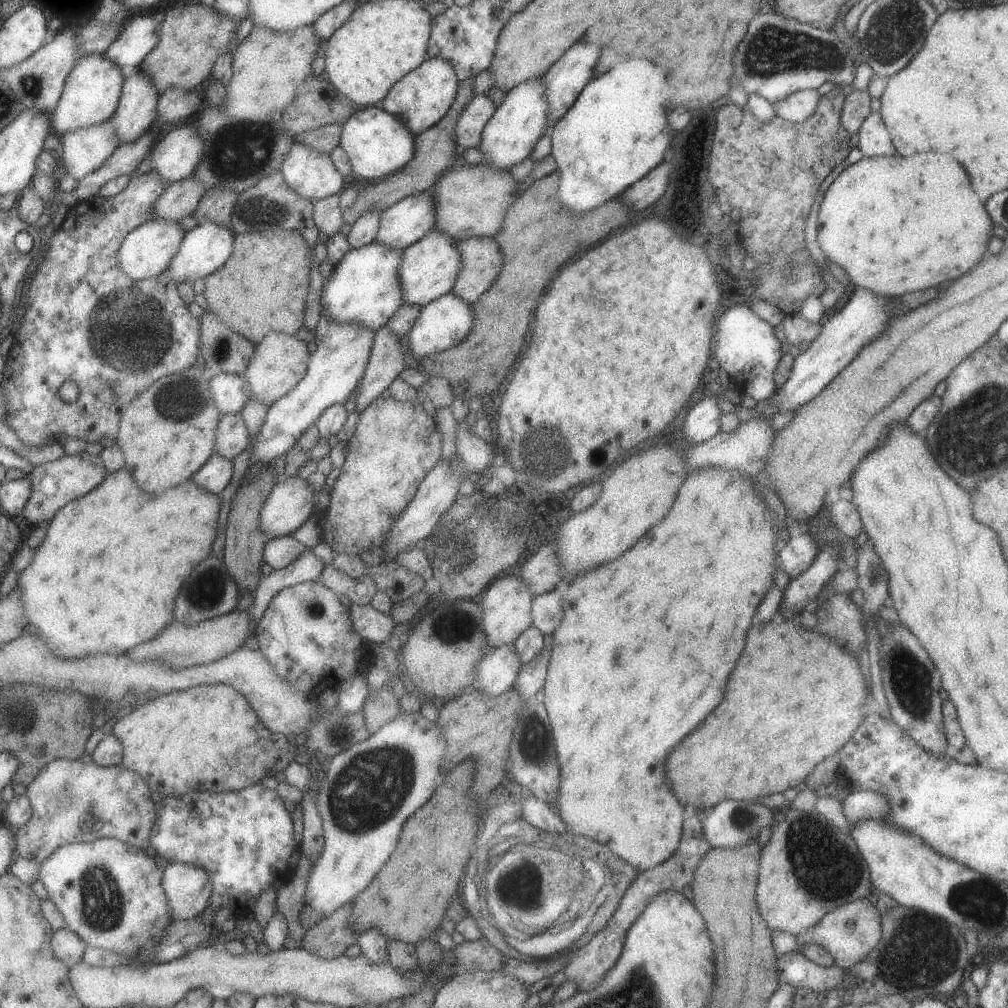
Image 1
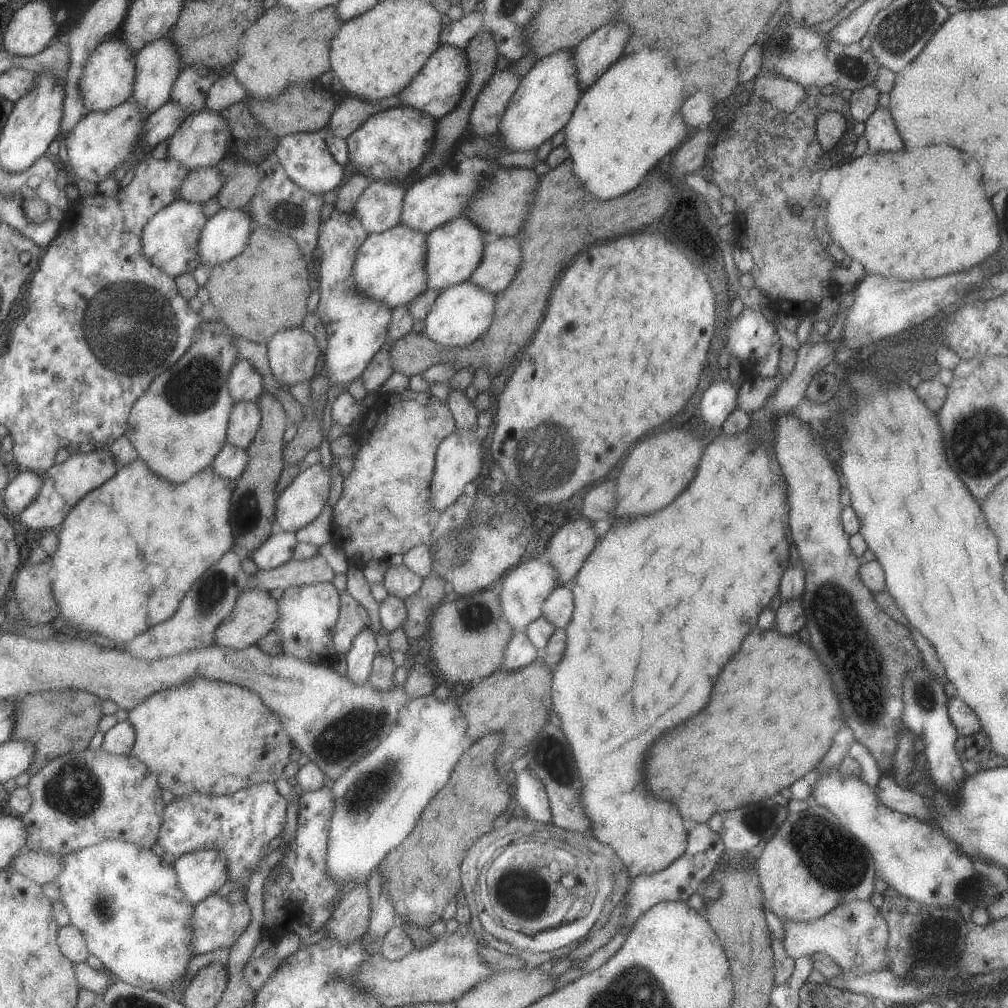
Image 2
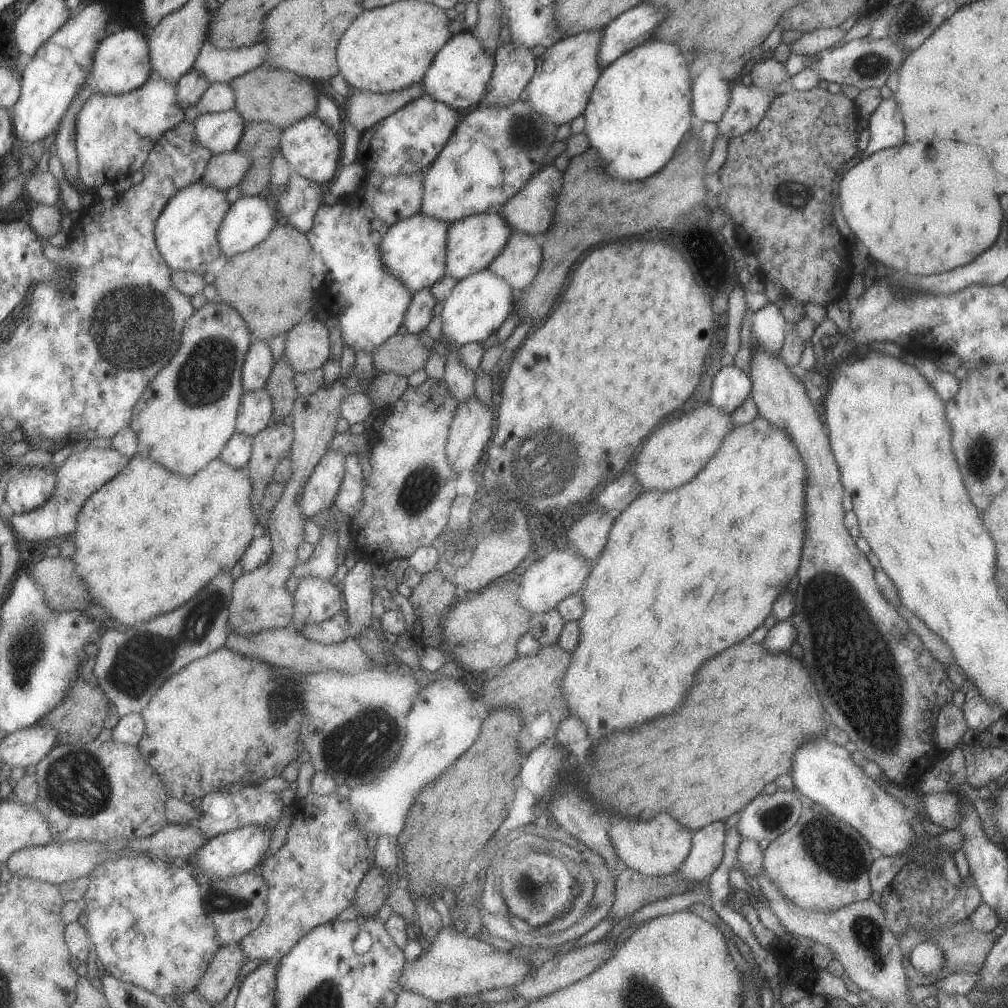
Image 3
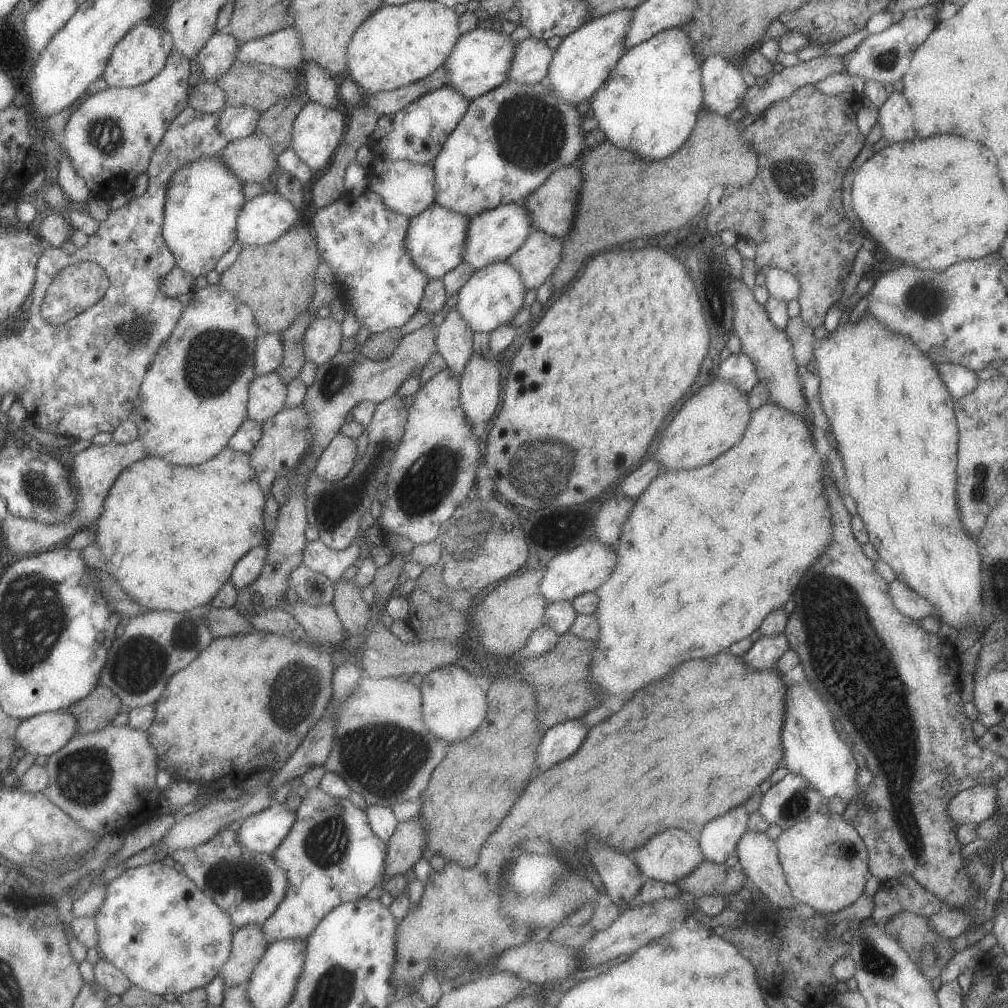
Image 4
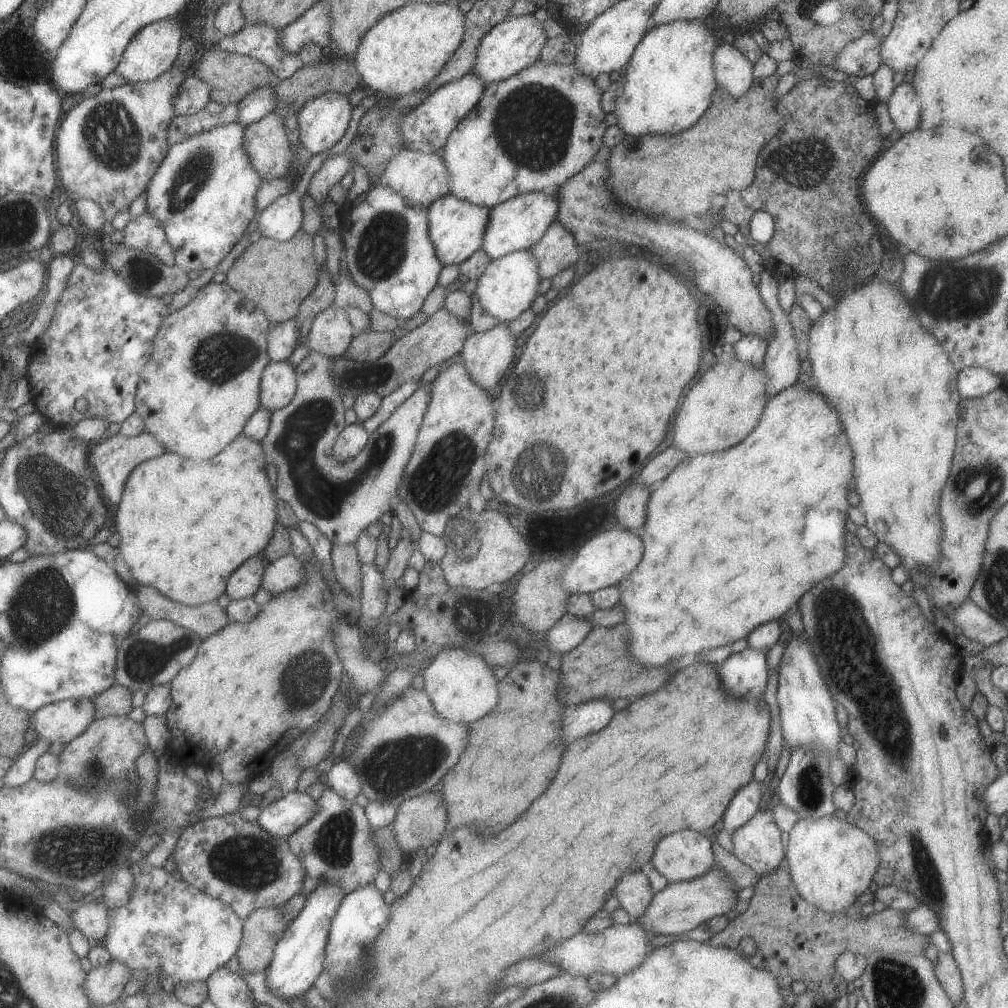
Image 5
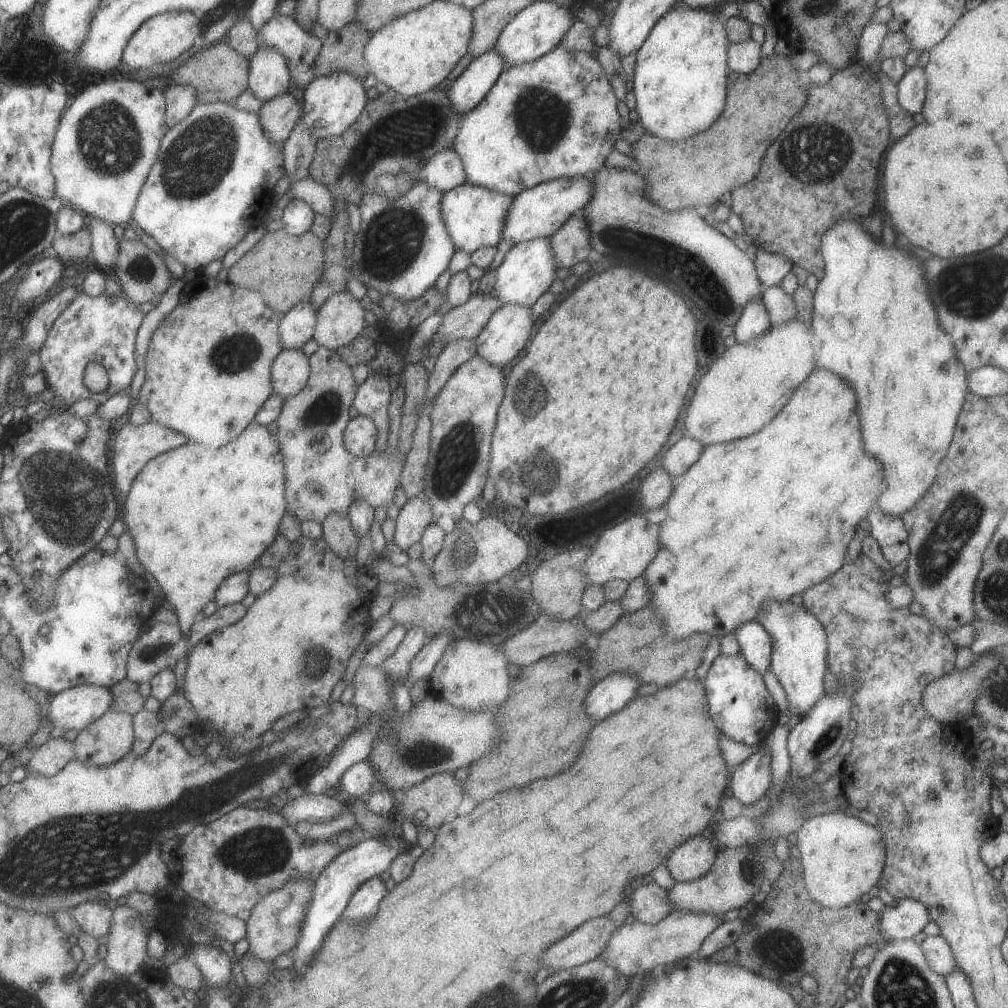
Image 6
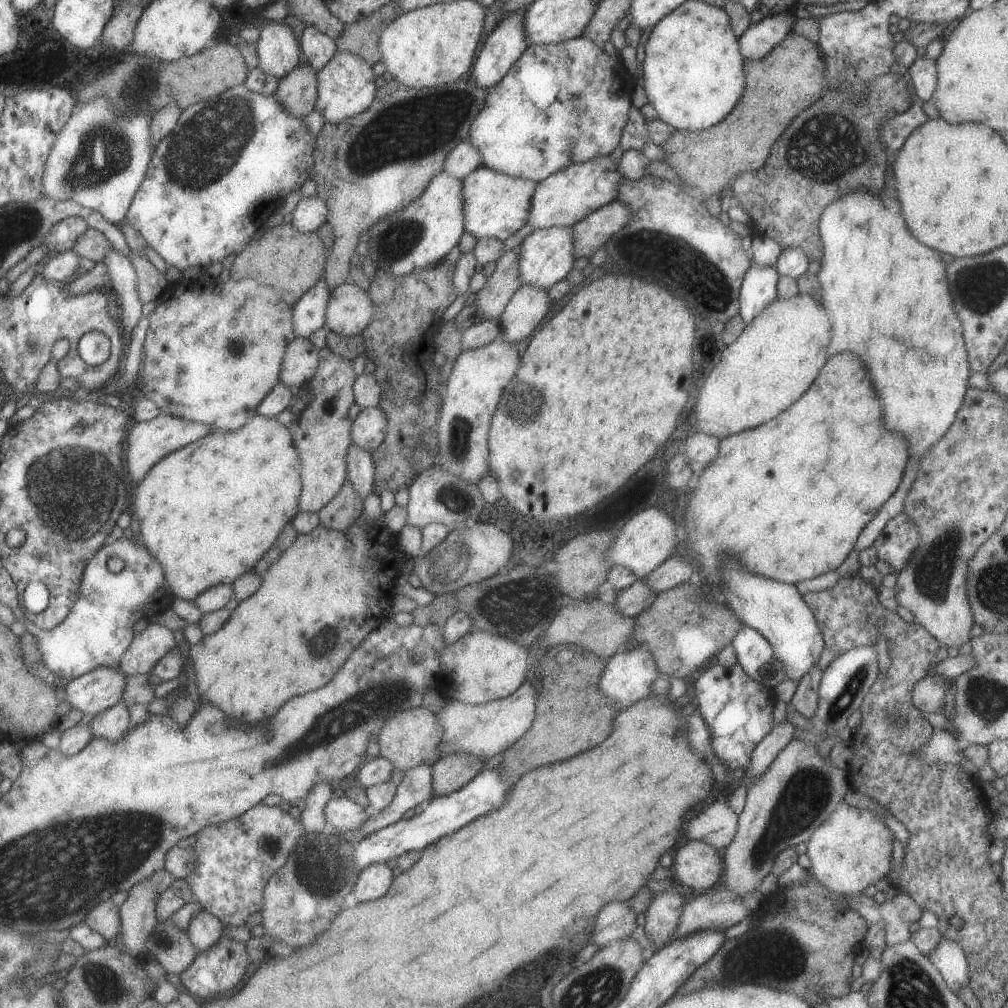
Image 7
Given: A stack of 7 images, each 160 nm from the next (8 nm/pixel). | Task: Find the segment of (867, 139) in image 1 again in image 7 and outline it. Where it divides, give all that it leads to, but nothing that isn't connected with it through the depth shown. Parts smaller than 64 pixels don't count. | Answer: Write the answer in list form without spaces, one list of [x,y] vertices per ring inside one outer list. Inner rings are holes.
[[[925,55],[915,57],[908,67],[908,82],[911,94],[917,95],[922,101],[930,100],[936,87],[936,62]]]

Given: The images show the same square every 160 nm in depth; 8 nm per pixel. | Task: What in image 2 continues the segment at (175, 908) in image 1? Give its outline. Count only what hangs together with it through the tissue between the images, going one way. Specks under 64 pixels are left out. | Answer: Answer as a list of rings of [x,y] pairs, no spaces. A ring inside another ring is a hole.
[[[205,849],[178,856],[173,865],[178,885],[193,906],[209,897],[228,880],[227,859],[222,850]]]

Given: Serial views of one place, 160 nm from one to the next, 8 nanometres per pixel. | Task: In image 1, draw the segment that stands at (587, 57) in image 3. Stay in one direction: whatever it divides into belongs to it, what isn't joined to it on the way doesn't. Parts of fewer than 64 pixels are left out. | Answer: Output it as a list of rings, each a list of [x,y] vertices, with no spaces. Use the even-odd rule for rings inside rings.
[[[533,77],[510,88],[482,130],[478,147],[484,154],[483,161],[494,169],[509,170],[509,166],[525,160],[537,140],[549,133],[547,113],[546,90],[541,78]]]

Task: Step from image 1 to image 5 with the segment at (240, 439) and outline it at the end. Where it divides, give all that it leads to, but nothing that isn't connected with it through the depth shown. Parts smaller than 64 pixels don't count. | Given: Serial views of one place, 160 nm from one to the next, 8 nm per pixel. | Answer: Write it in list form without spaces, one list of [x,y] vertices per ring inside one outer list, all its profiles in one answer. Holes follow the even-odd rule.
[[[288,360],[269,362],[259,380],[259,406],[269,412],[284,408],[293,399],[297,380]]]

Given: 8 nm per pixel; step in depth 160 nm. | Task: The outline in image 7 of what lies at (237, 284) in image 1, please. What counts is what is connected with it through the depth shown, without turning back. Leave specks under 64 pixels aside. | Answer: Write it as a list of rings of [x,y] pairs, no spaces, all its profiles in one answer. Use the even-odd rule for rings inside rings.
[[[290,224],[267,227],[264,234],[255,238],[255,242],[247,242],[247,250],[243,250],[243,254],[233,256],[235,260],[231,262],[230,279],[251,279],[263,283],[263,286],[271,286],[285,304],[293,306],[305,291],[321,279],[326,252],[317,232],[298,233]]]

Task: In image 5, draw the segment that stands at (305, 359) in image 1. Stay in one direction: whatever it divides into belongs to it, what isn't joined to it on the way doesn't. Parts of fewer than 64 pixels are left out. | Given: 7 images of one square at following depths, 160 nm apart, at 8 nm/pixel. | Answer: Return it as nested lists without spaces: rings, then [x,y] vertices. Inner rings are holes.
[[[332,304],[311,322],[307,347],[321,356],[336,358],[345,353],[354,336],[355,330],[347,320],[345,309]]]

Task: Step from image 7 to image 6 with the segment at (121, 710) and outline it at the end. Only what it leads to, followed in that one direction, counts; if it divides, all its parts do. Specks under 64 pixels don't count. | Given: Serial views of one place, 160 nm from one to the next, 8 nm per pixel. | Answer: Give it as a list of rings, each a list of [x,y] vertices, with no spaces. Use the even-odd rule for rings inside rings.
[[[110,710],[99,721],[79,732],[74,740],[75,760],[87,766],[109,766],[133,753],[134,716]]]

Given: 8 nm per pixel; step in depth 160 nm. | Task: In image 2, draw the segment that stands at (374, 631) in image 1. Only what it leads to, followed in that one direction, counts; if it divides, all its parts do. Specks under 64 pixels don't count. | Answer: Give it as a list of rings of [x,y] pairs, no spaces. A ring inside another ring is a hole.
[[[343,588],[338,592],[340,598],[340,609],[338,617],[332,628],[332,645],[334,652],[343,653],[349,650],[352,638],[359,632],[369,626],[370,618],[367,611]]]

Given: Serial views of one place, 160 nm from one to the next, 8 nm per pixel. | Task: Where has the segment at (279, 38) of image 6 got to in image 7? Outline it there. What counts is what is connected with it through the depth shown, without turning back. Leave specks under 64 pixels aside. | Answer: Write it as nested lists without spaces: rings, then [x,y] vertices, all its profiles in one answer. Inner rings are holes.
[[[306,26],[303,30],[299,48],[304,53],[307,64],[315,70],[321,70],[336,54],[335,41],[325,34],[321,34],[315,26]]]

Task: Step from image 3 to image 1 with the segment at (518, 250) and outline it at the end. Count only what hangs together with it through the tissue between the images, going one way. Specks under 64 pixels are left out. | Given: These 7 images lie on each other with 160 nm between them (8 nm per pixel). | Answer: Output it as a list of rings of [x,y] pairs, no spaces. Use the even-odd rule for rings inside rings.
[[[469,237],[454,243],[460,252],[462,267],[451,293],[455,294],[456,297],[462,298],[465,302],[473,304],[494,284],[495,277],[502,270],[502,252],[494,237]]]

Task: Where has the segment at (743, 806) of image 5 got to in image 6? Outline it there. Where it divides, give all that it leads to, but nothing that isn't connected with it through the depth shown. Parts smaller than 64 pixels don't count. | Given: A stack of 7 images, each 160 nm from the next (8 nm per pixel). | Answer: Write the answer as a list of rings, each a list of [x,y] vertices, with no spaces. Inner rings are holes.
[[[753,750],[751,756],[731,769],[728,780],[731,797],[748,806],[764,796],[771,787],[770,750]]]

